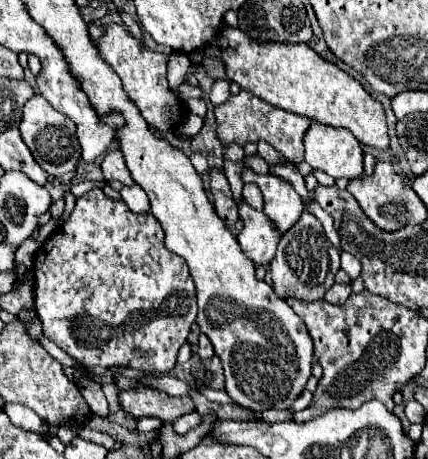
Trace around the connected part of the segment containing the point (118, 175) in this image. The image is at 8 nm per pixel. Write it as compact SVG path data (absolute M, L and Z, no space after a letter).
M118 150L108 152L108 154L104 156L104 160L102 160L102 172L104 172L106 182L110 182L110 180L120 180L124 186L132 186L132 184L134 184L132 176L130 176L130 170L126 168L124 158L122 158L122 154L120 154Z

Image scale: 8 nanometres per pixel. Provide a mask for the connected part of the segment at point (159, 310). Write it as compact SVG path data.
M94 188L94 190L86 192L82 198L78 198L70 218L60 228L56 228L54 234L50 234L50 238L38 248L36 258L34 258L34 306L36 306L36 312L40 314L40 320L44 322L44 334L54 344L58 344L68 356L72 356L76 362L80 362L82 366L86 366L86 368L92 368L92 366L100 366L100 368L128 366L128 368L136 368L136 370L142 370L148 374L154 374L154 372L164 374L164 372L170 372L174 368L176 352L186 342L186 338L190 334L190 326L196 320L196 310L198 310L194 282L190 278L188 266L186 266L184 258L166 250L164 230L158 224L158 220L150 212L134 214L132 210L128 210L128 206L122 200L108 198L100 188Z

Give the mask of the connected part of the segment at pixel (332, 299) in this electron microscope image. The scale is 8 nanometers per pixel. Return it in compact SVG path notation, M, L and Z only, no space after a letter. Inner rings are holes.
M334 284L328 294L324 294L324 300L330 302L330 304L344 304L350 296L350 286L348 284Z

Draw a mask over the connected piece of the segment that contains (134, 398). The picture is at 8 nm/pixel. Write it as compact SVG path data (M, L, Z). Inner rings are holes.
M130 388L118 390L118 402L124 412L134 418L158 416L162 422L174 422L176 418L194 410L190 396L168 396L156 388Z

